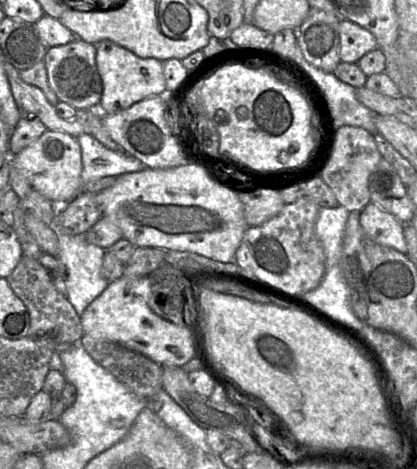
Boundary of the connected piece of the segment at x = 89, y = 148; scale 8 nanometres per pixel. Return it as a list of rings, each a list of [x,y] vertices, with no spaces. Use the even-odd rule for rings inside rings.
[[[82,134],[77,140],[81,146],[81,179],[84,184],[98,178],[120,176],[146,168],[138,158],[108,149],[91,134]]]

